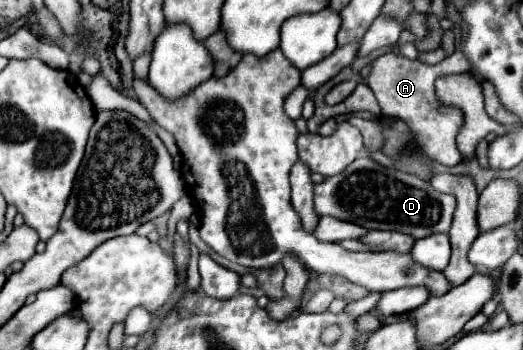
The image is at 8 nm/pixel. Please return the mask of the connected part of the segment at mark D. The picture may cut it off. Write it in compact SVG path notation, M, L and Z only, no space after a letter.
M368 156L356 158L344 172L324 178L324 182L314 186L314 212L318 216L356 222L368 230L396 230L414 238L448 232L454 210L456 198L452 194L440 194L432 190L430 182L408 172L384 168Z

